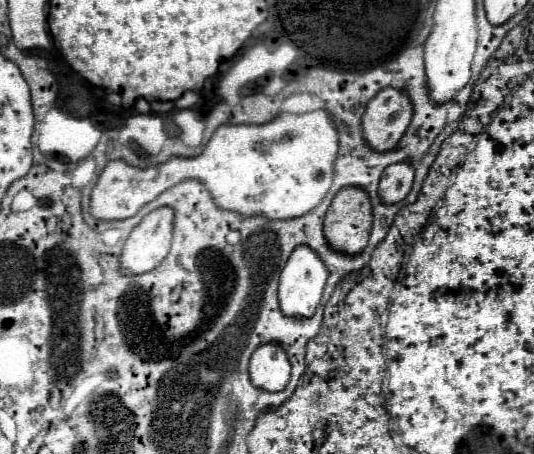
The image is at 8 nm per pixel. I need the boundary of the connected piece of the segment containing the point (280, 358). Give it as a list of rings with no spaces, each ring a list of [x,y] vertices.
[[[261,345],[249,361],[249,377],[257,389],[283,391],[289,383],[291,365],[281,345]]]

